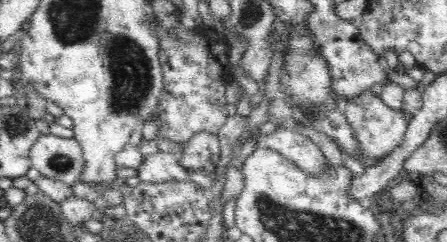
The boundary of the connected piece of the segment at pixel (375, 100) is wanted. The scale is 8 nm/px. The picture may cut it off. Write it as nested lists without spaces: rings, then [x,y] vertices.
[[[370,90],[362,93],[360,98],[347,103],[344,113],[352,136],[358,144],[357,159],[363,164],[379,163],[405,143],[409,122],[404,118],[404,111],[386,106],[381,97]]]

